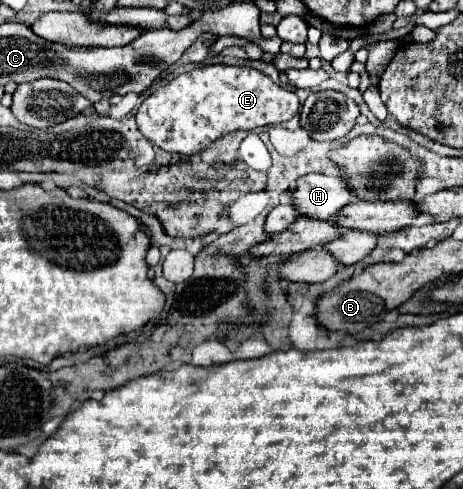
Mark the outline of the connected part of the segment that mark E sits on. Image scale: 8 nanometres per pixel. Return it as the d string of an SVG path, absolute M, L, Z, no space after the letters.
M213 64L203 68L193 68L191 72L179 74L175 80L153 92L145 102L139 106L139 112L135 116L137 126L141 134L157 144L159 148L167 152L179 152L179 154L197 154L205 150L211 142L217 138L237 132L237 130L253 130L269 124L279 124L291 120L299 110L299 98L295 92L281 88L275 84L267 74L249 68L249 66L225 66L225 64Z

